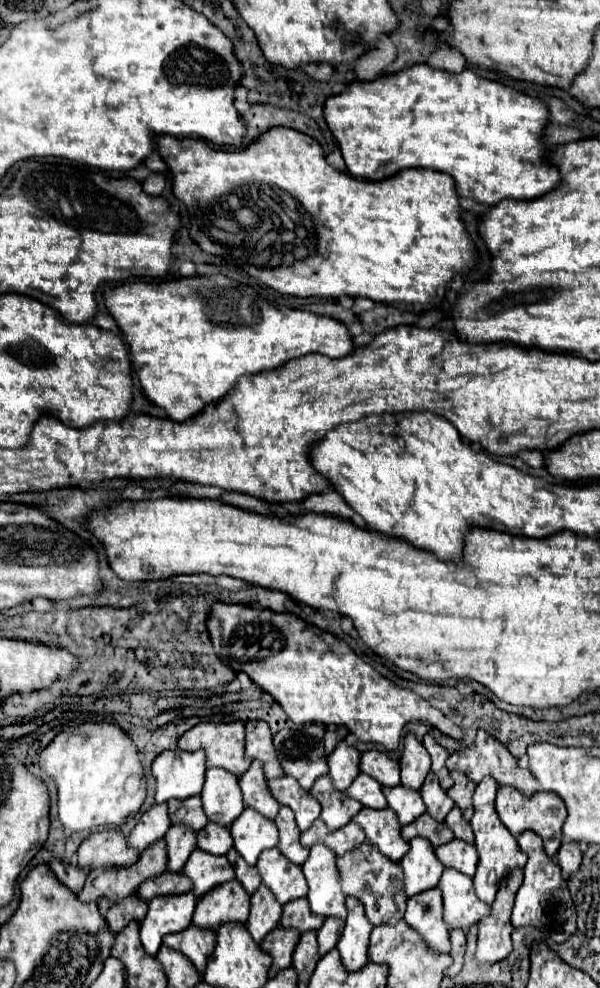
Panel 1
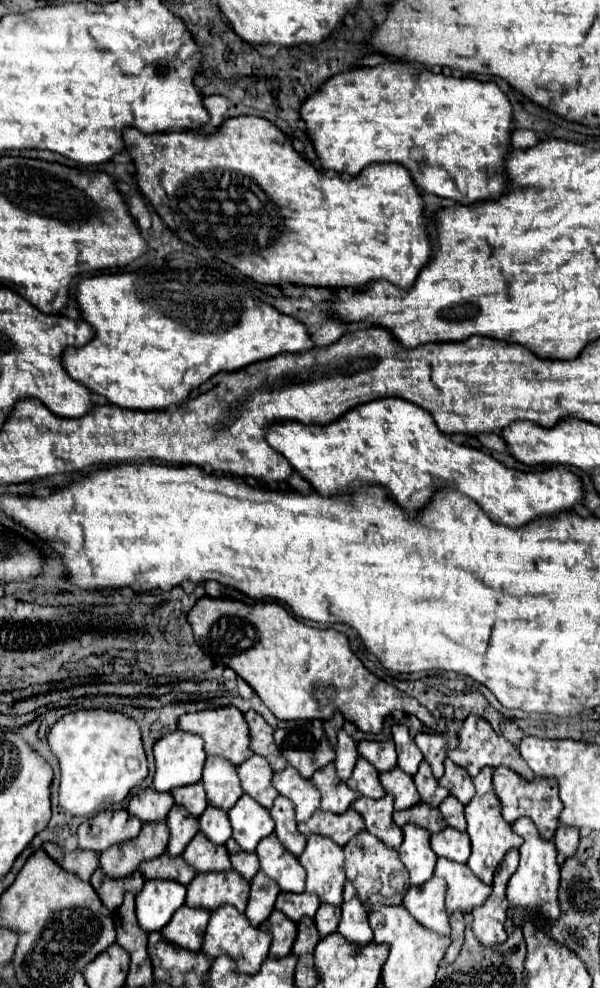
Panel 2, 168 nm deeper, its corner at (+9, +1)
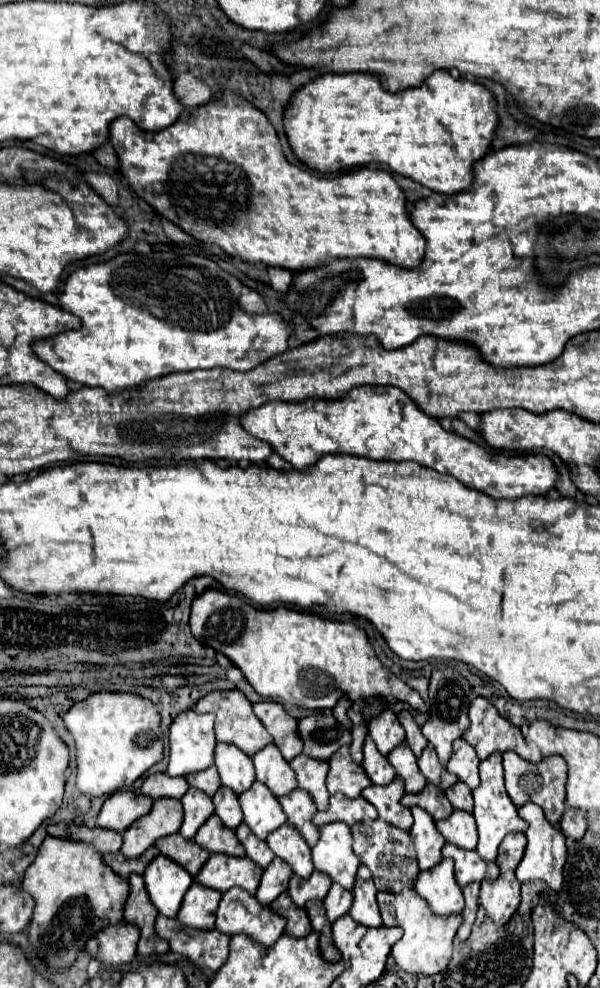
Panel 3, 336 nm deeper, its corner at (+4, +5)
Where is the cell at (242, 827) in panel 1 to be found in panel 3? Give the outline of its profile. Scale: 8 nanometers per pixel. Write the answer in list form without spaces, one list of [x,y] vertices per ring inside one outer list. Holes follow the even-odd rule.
[[[254,782],[246,792],[240,794],[244,822],[258,838],[266,838],[270,832],[286,824],[286,814],[278,798],[262,782]]]

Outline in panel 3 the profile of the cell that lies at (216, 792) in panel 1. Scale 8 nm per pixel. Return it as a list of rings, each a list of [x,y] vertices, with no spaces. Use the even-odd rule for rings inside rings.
[[[216,744],[216,768],[222,778],[222,784],[232,788],[236,794],[242,794],[256,780],[254,764],[248,754],[242,754],[238,746]]]

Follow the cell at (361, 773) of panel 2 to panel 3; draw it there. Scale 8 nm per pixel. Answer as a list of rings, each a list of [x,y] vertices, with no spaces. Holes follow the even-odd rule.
[[[368,736],[364,742],[364,762],[362,762],[366,774],[370,776],[370,780],[374,784],[388,784],[396,778],[396,770],[390,766],[388,758],[382,756],[376,748],[376,744],[372,742],[372,738]]]

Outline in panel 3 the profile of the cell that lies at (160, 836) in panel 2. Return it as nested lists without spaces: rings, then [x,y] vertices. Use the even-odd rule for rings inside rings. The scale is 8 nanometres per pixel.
[[[158,798],[152,810],[138,818],[130,830],[124,832],[122,854],[126,858],[138,858],[144,850],[148,850],[158,838],[174,834],[182,826],[182,802],[176,798]]]

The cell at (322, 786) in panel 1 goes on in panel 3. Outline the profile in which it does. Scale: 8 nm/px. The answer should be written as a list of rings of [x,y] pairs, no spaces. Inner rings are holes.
[[[342,746],[330,758],[330,772],[328,772],[328,778],[326,778],[326,786],[328,786],[330,794],[342,792],[348,798],[356,798],[370,784],[372,782],[366,776],[362,764],[356,764],[352,760],[350,746]]]

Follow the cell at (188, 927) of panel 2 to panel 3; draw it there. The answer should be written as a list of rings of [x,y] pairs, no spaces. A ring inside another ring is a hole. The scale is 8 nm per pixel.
[[[194,882],[184,896],[182,908],[176,918],[190,928],[212,930],[216,922],[216,910],[218,910],[220,898],[222,898],[222,892],[208,890],[206,886]]]

